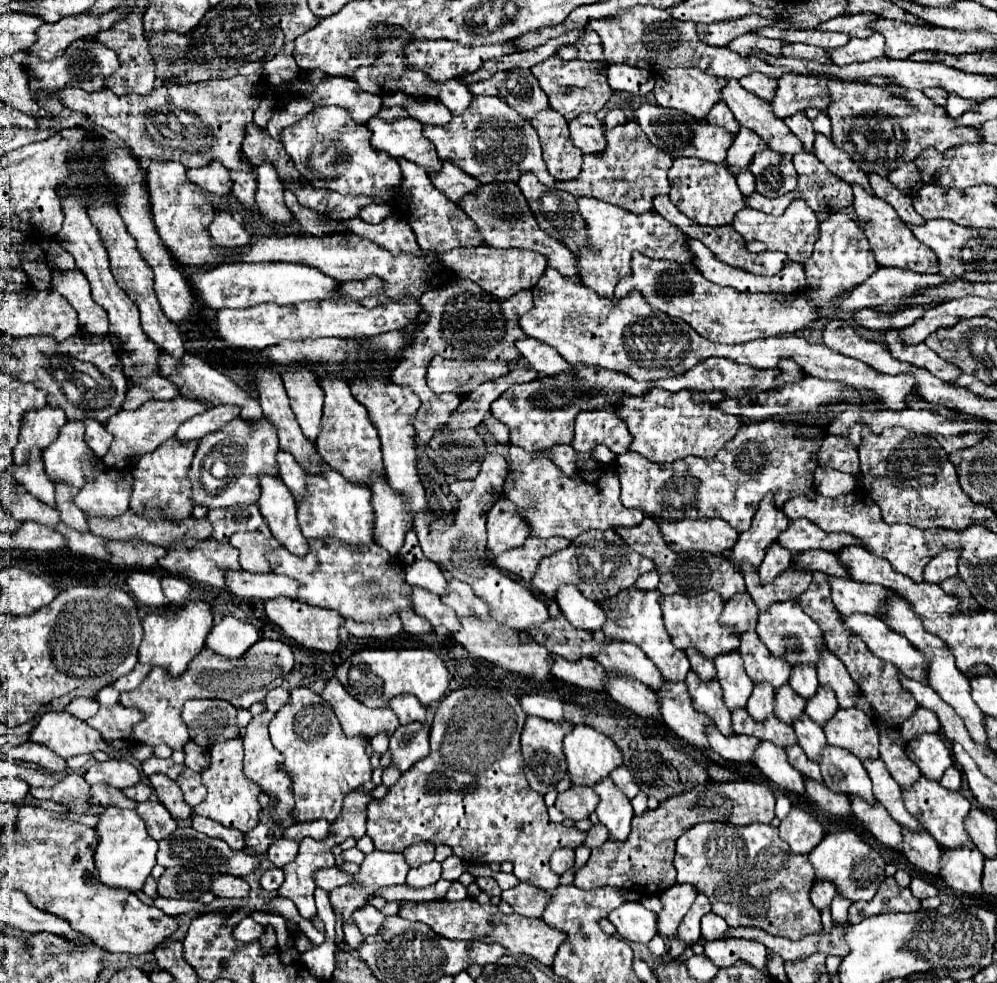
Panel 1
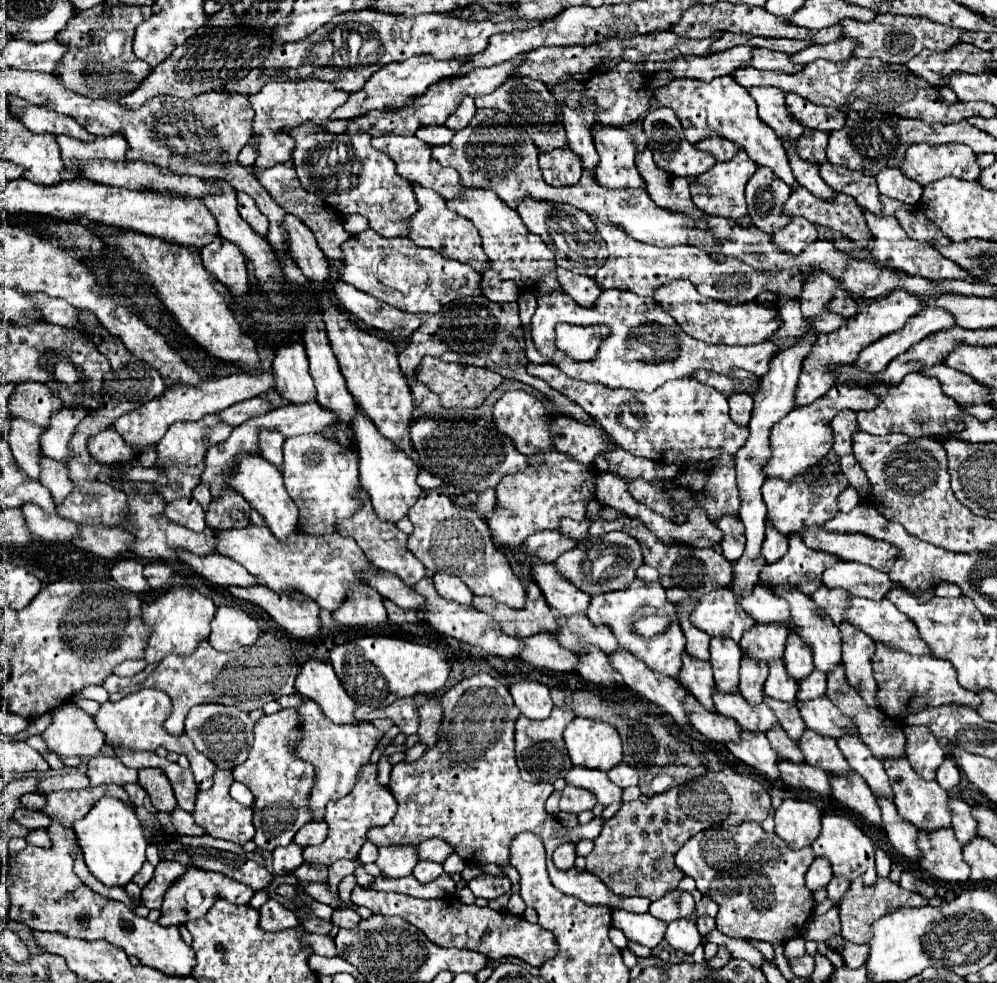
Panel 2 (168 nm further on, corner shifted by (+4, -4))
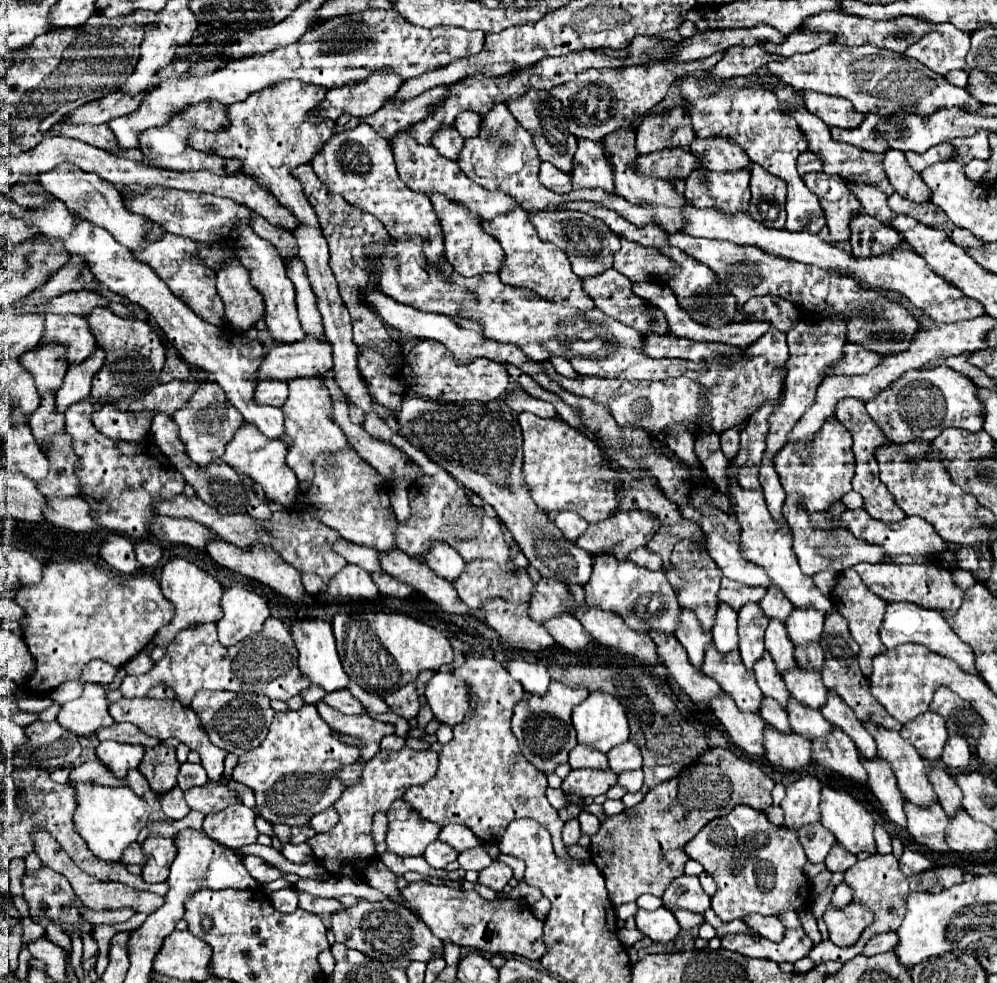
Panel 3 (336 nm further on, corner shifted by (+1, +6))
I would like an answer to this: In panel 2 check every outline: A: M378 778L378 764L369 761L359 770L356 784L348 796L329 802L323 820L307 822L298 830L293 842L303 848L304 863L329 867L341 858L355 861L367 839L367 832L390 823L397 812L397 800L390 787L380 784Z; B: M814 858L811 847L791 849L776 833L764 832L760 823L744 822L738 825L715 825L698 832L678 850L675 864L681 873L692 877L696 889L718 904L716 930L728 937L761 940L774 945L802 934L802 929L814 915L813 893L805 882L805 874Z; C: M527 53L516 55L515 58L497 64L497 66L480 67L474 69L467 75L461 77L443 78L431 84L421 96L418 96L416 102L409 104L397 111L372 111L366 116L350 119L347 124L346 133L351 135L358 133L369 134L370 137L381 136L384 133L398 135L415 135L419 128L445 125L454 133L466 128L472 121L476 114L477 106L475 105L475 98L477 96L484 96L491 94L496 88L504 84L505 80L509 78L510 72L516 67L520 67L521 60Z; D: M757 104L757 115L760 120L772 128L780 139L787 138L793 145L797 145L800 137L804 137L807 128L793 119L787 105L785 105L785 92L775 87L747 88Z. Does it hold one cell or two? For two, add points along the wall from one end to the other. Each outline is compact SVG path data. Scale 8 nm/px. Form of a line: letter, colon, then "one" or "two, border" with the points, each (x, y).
A: two, border (323, 820), (327, 828), (325, 839), (318, 844), (307, 845), (303, 849)
B: one
C: two, border (474, 99), (466, 95), (460, 101), (455, 111), (444, 122), (445, 124)
D: one

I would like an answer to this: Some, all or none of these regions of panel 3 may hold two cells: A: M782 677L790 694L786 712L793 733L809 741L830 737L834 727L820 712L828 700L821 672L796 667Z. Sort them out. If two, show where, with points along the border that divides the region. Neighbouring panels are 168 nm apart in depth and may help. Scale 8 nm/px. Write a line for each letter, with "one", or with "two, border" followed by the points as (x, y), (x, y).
A: two, border (790, 697), (809, 708), (819, 710)

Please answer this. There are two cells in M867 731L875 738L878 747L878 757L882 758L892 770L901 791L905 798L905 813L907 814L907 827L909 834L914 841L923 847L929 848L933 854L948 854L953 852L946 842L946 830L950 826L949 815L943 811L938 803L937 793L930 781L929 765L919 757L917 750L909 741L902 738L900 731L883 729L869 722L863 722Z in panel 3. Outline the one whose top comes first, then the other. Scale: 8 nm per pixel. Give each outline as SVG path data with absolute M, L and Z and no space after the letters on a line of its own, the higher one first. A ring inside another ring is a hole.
M863 722L867 731L875 738L878 747L878 757L882 758L892 770L901 791L901 795L906 801L914 806L926 809L927 806L935 805L938 803L937 793L933 788L930 781L929 765L919 757L917 750L909 741L902 738L900 731L883 729L883 726L878 726L869 722Z
M905 802L907 827L914 841L929 848L933 854L953 852L946 842L946 830L950 826L949 815L943 811L940 803L927 806L926 809Z

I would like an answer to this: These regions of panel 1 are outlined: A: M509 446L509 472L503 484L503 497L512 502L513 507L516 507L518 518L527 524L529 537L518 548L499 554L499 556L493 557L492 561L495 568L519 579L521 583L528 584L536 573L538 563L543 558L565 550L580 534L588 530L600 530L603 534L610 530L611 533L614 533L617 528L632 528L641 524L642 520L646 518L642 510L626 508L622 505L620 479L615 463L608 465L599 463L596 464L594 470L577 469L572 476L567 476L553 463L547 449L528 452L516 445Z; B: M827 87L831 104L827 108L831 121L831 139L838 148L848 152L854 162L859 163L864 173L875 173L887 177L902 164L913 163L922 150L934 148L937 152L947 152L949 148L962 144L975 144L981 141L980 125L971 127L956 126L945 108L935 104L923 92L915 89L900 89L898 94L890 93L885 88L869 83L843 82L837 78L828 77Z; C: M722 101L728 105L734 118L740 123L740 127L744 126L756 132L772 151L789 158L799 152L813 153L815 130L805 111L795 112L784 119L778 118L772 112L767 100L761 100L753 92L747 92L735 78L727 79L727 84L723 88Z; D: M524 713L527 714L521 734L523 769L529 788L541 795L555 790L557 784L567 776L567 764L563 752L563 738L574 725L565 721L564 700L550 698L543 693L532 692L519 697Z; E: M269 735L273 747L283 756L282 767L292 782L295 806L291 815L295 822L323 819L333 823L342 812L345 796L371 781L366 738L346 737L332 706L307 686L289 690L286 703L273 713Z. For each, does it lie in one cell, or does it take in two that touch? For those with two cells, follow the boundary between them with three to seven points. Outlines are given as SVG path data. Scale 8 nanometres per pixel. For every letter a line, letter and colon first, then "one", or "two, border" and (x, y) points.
A: two, border (529, 537), (561, 536), (566, 537), (570, 541)
B: one
C: two, border (783, 119), (783, 123), (800, 141), (805, 150)
D: two, border (527, 716), (538, 716), (555, 722), (564, 721)
E: one

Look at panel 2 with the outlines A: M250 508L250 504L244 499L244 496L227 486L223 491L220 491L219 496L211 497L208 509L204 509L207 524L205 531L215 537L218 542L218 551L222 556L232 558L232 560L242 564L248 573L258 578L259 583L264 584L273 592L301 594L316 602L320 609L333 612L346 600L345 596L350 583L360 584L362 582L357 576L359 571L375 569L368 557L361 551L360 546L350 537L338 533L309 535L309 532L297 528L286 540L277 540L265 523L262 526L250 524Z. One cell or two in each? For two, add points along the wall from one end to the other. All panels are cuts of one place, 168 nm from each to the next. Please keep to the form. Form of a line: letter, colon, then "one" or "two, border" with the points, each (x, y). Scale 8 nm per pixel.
A: two, border (249, 525), (231, 527), (225, 530), (207, 527)

